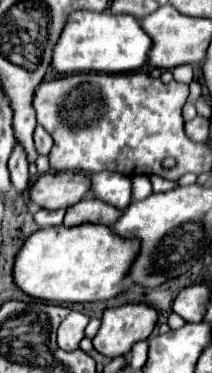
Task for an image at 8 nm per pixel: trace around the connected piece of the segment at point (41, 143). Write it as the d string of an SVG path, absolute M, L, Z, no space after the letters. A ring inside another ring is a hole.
M37 126L33 138L35 138L35 150L37 150L39 154L49 154L49 150L51 150L51 146L53 146L53 140L51 140L51 136L47 134L47 130L43 130L41 126Z

